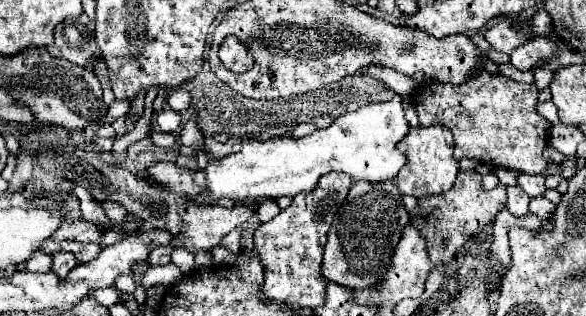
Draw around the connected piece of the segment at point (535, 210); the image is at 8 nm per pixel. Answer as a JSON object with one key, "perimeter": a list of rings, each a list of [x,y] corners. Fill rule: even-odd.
{"perimeter":[[[543,196],[531,198],[531,202],[529,202],[529,212],[531,212],[531,214],[537,214],[537,216],[543,218],[543,220],[547,220],[547,218],[553,216],[551,212],[555,212],[555,204],[551,204],[551,202],[549,202],[547,198],[543,198]]]}

